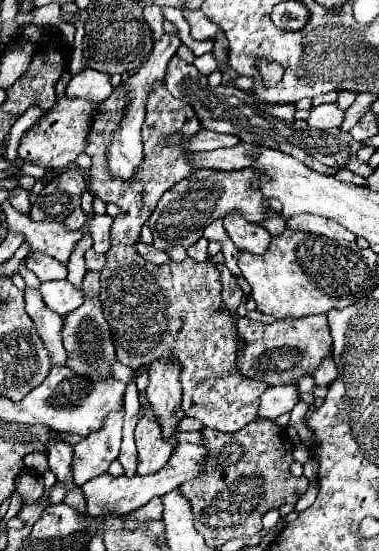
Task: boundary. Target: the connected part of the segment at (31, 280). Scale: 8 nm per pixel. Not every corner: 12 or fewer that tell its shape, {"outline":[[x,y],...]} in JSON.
{"outline":[[19,265],[19,273],[28,287],[40,288],[40,280],[25,265]]}

